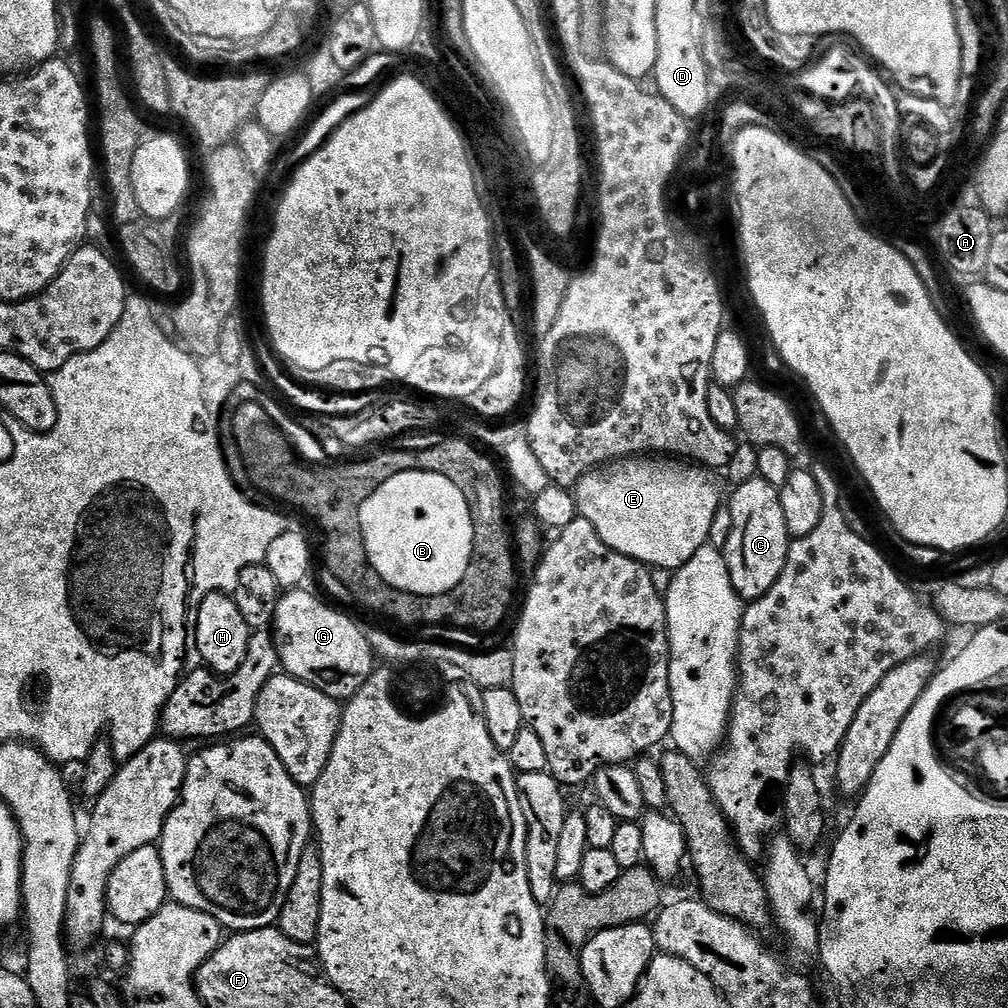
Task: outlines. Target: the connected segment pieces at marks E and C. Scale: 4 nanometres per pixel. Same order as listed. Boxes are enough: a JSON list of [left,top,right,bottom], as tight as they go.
[[574,454,722,570],[722,478,790,602]]

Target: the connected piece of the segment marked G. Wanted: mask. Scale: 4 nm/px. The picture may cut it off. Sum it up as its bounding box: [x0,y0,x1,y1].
[274,591,372,702]

